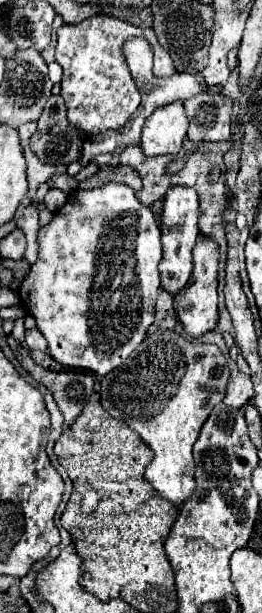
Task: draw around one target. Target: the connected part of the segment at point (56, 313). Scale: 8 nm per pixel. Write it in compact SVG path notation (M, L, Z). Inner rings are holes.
M106 183L98 189L78 191L54 213L48 225L40 227L38 261L20 283L20 303L34 315L40 333L48 341L48 353L58 363L88 369L104 377L128 359L154 321L154 305L160 289L160 259L162 243L154 213L136 199L130 187L122 183Z

